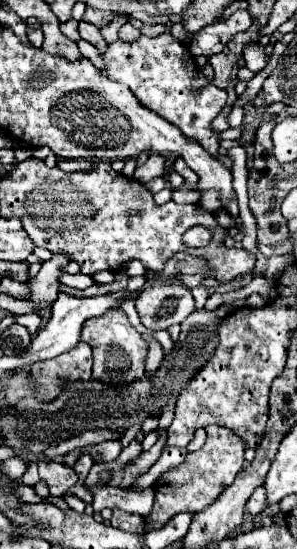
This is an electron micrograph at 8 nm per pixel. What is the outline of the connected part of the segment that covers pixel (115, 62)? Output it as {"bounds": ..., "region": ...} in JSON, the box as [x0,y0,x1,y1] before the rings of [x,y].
{"bounds":[102,33,228,157],"region":[[[170,33],[158,37],[142,35],[132,43],[116,41],[108,45],[102,59],[106,63],[106,73],[112,81],[128,85],[142,105],[172,121],[186,137],[196,139],[208,153],[219,157],[220,131],[212,129],[212,121],[226,105],[228,95],[216,85],[208,85],[200,91],[190,89],[190,83],[198,73],[198,65],[194,63],[194,57],[182,41],[178,41]]]}

